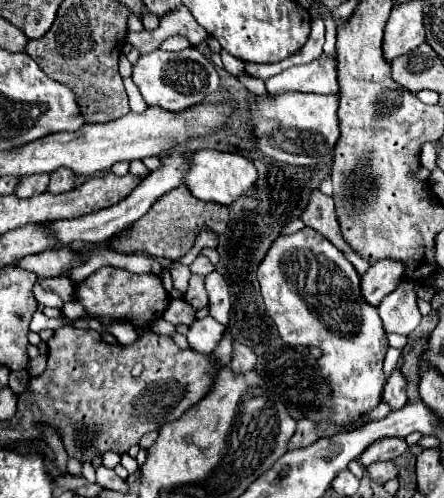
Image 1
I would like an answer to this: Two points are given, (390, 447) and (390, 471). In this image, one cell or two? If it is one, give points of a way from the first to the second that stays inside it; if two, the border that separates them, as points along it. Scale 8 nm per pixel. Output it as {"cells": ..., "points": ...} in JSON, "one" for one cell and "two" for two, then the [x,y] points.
{"cells":"two","points":[[367,468],[371,464],[374,464],[375,462],[387,460],[393,461]]}

